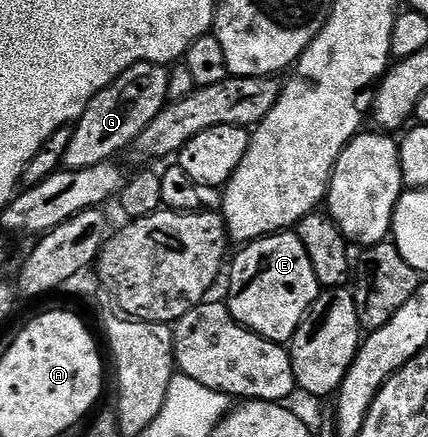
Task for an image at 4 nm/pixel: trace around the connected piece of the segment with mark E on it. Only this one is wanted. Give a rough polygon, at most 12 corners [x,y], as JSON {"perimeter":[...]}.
{"perimeter":[[291,230],[241,246],[228,312],[287,344],[322,290]]}

